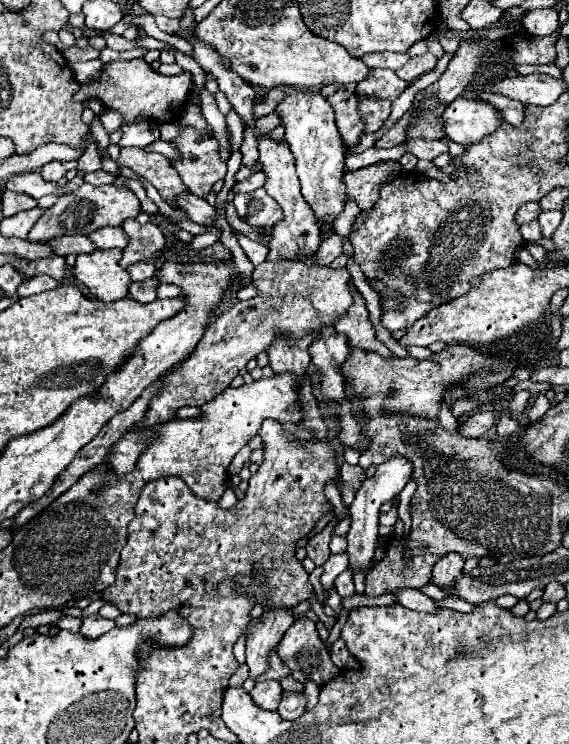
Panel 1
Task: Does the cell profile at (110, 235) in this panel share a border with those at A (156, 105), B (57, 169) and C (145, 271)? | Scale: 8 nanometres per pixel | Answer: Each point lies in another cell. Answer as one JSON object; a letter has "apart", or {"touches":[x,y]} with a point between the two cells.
{"A":"apart","B":"apart","C":"apart"}

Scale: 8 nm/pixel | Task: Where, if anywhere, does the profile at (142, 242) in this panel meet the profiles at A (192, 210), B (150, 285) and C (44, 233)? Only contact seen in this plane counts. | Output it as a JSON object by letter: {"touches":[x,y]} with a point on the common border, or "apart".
{"A":"apart","B":"apart","C":{"touches":[127,219]}}

